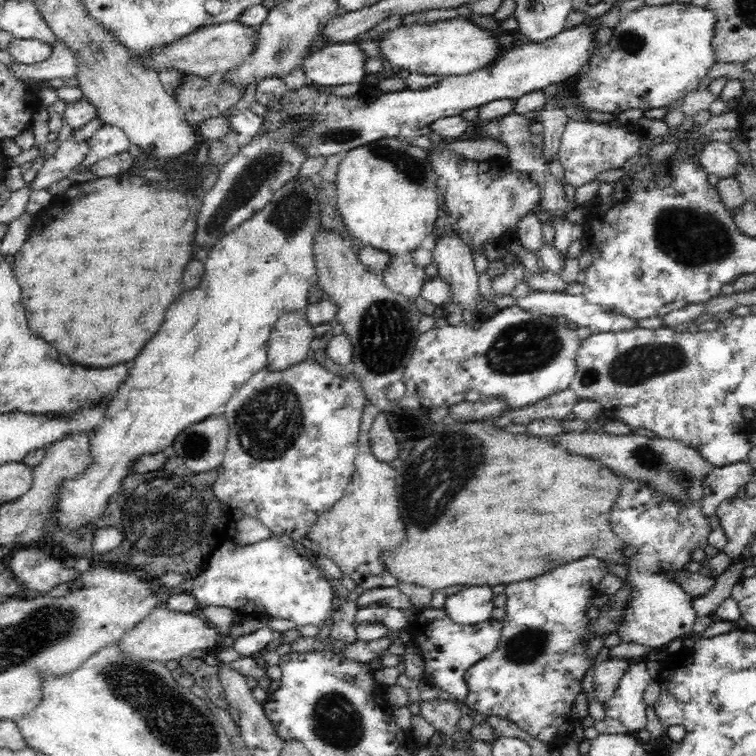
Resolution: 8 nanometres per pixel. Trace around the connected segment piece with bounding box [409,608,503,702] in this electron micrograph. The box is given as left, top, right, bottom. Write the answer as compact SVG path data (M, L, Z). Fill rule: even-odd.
M424 608L418 610L409 627L412 638L420 647L424 659L424 675L420 679L425 684L434 684L440 690L448 692L452 698L465 702L468 685L465 684L465 672L474 664L489 656L497 647L503 629L503 621L490 617L478 625L453 624L444 609Z

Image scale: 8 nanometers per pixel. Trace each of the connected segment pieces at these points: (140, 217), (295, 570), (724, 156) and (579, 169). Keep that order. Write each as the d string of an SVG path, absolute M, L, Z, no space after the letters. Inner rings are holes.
M114 175L110 177L98 177L92 182L82 182L80 184L73 182L73 185L64 192L64 194L52 197L51 204L45 209L40 210L34 217L34 226L32 226L32 236L26 240L22 250L17 252L14 266L14 274L22 286L22 302L26 308L28 324L30 330L38 336L50 342L60 354L66 354L72 362L82 362L82 366L114 366L116 362L128 362L134 360L136 354L148 344L148 340L160 330L166 310L176 298L184 292L182 288L182 272L186 264L192 260L192 234L197 228L197 211L191 210L188 206L186 194L180 193L180 190L160 190L158 182L146 180L142 176L123 176Z
M277 537L250 544L236 543L230 538L213 552L207 563L207 569L193 579L194 586L190 591L200 607L226 606L238 615L264 614L269 618L286 618L300 626L312 624L319 629L333 621L334 592L330 582L326 582L320 570L308 558L300 555L294 546L284 544Z
M710 141L699 155L699 163L708 174L716 174L720 179L733 177L738 163L738 153L729 143Z
M570 120L562 132L559 146L559 161L564 169L564 180L574 190L597 179L600 172L618 167L636 156L643 134L630 125L610 125L606 123Z

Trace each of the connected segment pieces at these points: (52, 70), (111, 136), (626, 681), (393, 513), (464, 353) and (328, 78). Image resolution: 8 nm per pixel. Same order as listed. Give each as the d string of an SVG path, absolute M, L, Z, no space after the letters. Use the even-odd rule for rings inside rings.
M59 45L53 48L52 55L43 62L32 65L14 64L9 65L8 68L16 79L24 83L27 80L52 82L56 78L75 78L77 66L74 55L68 48Z
M104 125L87 140L88 156L74 168L73 174L88 171L95 162L107 160L112 156L122 154L130 146L126 133L118 126Z
M645 663L630 665L622 680L618 681L614 696L604 702L606 716L620 720L630 732L644 729L647 723L647 706L642 694L652 679Z
M369 400L365 402L359 430L359 446L355 458L355 469L342 498L320 514L317 522L310 527L308 537L316 551L328 557L362 590L372 588L398 587L401 582L388 574L380 561L380 555L392 551L404 542L404 522L398 510L396 496L396 468L390 463L380 462L371 451L369 430L379 408Z
M516 305L500 308L494 318L482 322L478 328L434 325L431 330L418 335L416 350L405 366L406 394L398 403L402 408L451 407L462 402L468 392L482 392L486 396L506 399L508 411L530 406L560 390L569 388L576 374L576 350L581 342L577 330L558 324L555 317L537 315L517 308Z
M354 42L327 44L317 52L307 56L303 63L304 66L292 70L290 75L284 78L284 81L289 90L301 88L308 83L325 87L344 86L344 84L354 84L354 82L362 83L365 76L367 76L365 73L367 59L365 53Z

